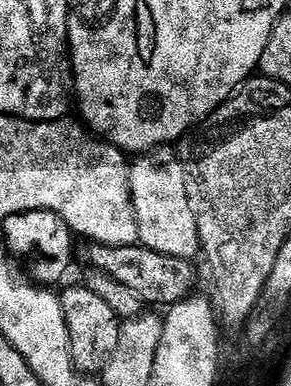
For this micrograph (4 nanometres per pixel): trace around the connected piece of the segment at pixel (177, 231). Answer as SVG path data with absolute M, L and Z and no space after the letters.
M164 147L164 148L161 148L159 151L149 152L147 156L144 156L144 155L137 156L135 160L131 162L131 165L130 165L130 172L132 175L132 206L134 207L134 211L136 212L136 222L138 223L138 231L140 232L139 244L143 245L144 248L149 249L150 251L158 251L162 255L170 255L171 257L177 257L178 259L186 259L187 261L192 261L193 259L196 259L196 256L199 258L202 253L202 250L200 247L200 231L198 229L198 209L197 209L197 206L194 204L194 197L193 197L193 205L192 205L192 197L190 194L188 194L187 187L184 186L184 181L186 182L186 170L184 168L184 162L180 160L179 156L177 156L177 154L173 152L173 150L172 150L172 153L170 150L171 148Z

